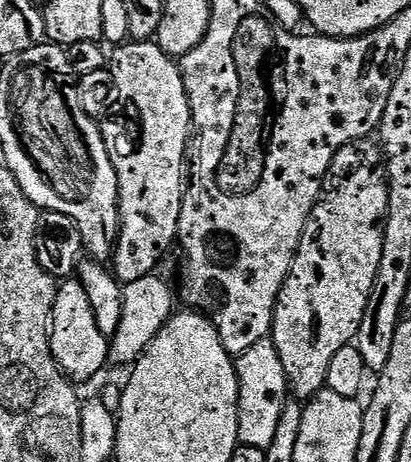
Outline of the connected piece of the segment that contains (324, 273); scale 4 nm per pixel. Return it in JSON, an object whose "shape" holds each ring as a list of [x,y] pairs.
{"shape":[[[378,141],[350,142],[337,152],[325,189],[303,230],[299,250],[291,259],[291,271],[279,293],[279,303],[275,305],[273,341],[296,399],[310,400],[324,389],[333,356],[356,341],[373,284],[377,280],[377,268],[381,268],[383,225],[390,195],[387,163]]]}

